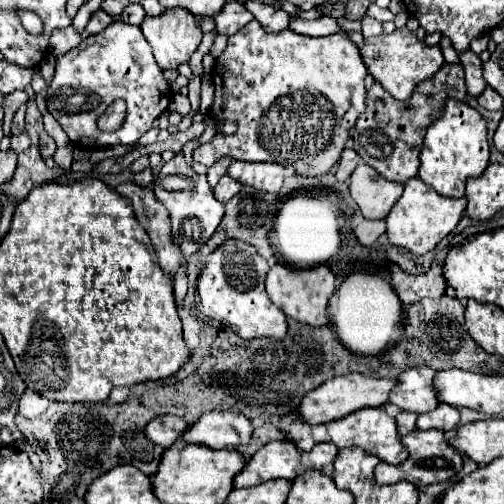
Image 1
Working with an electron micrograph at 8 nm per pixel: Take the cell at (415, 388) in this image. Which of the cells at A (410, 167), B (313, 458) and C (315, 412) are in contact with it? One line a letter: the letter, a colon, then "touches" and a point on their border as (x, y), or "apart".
A: apart
B: apart
C: touches (394, 388)

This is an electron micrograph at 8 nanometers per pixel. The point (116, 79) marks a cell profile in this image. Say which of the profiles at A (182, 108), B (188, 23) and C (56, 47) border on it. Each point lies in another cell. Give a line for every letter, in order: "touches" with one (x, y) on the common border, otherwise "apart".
A: touches (169, 102)
B: touches (150, 48)
C: touches (73, 47)

